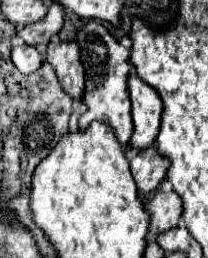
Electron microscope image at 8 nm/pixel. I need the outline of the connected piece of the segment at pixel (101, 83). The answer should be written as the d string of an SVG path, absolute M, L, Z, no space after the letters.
M90 20L86 26L82 26L76 34L76 42L80 46L80 60L86 72L86 86L80 102L88 108L80 118L80 130L86 130L90 122L100 120L108 126L112 126L116 140L128 150L130 136L132 136L132 118L130 118L130 98L128 98L128 74L130 64L126 62L130 52L118 44L112 34L96 20Z

